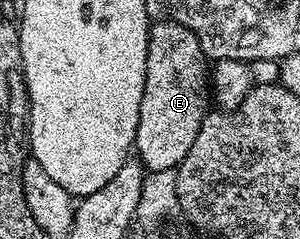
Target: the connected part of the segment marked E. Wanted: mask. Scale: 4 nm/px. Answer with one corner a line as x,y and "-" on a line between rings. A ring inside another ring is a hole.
155,21
148,28
145,87
138,117
137,135
133,142
136,156
146,170
159,172
178,168
185,155
189,153
189,149
193,147
197,131
200,130
200,125
209,109
207,101
209,105
210,95
209,61
201,51
200,41
195,33
175,21

